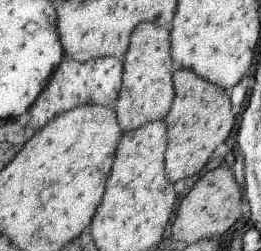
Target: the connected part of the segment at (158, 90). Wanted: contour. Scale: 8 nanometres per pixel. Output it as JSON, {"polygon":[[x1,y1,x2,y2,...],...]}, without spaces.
{"polygon":[[143,24,132,38,130,53,126,56,122,94,114,105,125,133,139,130,149,122,163,120,173,108,173,57,169,54,169,32,155,24]]}

